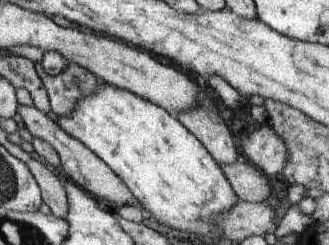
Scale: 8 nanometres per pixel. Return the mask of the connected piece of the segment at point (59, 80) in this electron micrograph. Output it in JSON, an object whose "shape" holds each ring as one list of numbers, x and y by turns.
{"shape":[[66,61,66,68,59,75,48,75,40,63,35,65,36,73,48,91,52,112,57,116,68,116,78,98,92,94,100,87,98,78,89,70]]}

